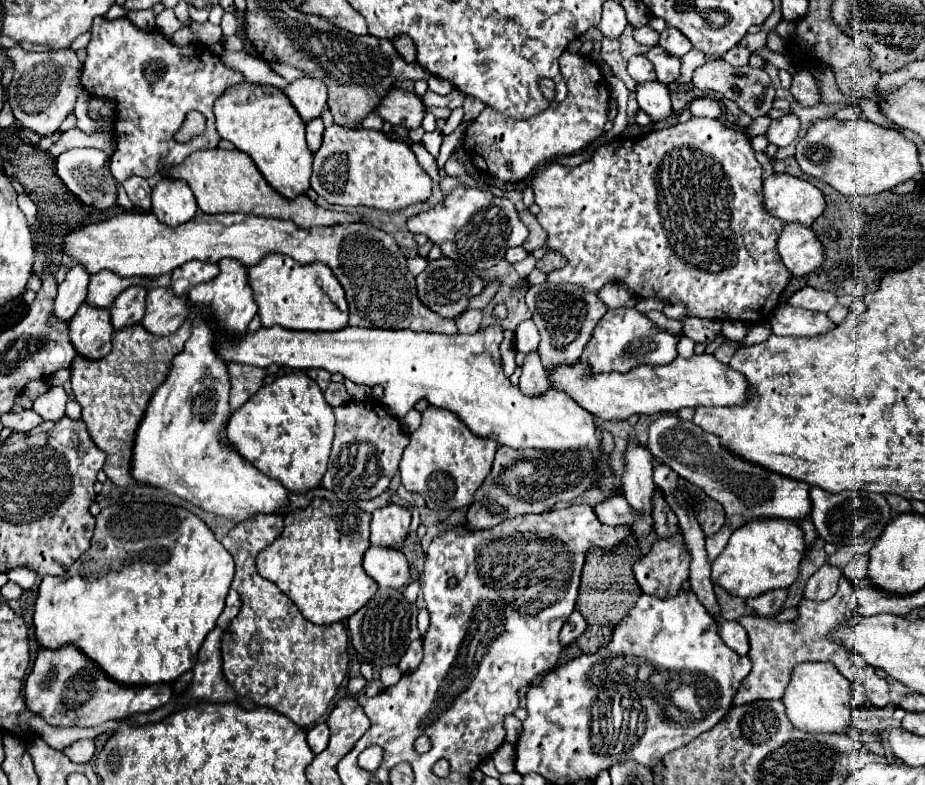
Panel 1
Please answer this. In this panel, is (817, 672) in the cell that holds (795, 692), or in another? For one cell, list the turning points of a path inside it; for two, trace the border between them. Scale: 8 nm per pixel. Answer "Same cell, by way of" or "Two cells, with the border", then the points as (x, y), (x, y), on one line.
Same cell, by way of (810, 684)

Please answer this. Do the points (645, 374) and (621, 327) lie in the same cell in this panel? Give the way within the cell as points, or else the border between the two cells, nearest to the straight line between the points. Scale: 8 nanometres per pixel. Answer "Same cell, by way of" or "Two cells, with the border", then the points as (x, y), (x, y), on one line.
Two cells, with the border (580, 360), (589, 365), (593, 374), (611, 372), (624, 374), (631, 371), (634, 367), (639, 367), (641, 364), (665, 365), (671, 363), (678, 356)

